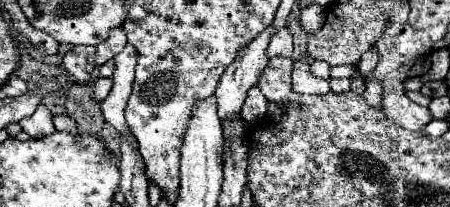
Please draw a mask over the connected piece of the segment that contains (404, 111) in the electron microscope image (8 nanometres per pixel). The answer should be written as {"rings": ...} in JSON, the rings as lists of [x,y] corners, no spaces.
{"rings":[[[404,91],[384,93],[382,111],[392,123],[396,123],[404,129],[410,129],[410,131],[418,131],[428,121],[432,121],[432,115],[430,115],[428,107],[420,107],[414,101],[410,101]]]}

